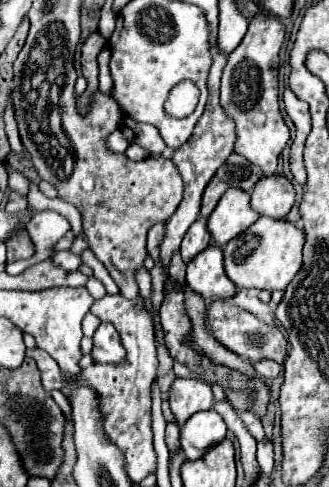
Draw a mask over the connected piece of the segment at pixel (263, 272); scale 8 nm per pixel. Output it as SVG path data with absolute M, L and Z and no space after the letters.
M261 216L245 232L235 236L225 246L225 274L235 286L259 290L285 290L293 276L301 270L301 248L305 236L287 220L273 220Z

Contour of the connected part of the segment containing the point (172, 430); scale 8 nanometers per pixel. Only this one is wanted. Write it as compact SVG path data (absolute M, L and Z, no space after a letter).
M167 424L167 436L165 436L165 442L169 446L169 454L177 454L179 450L179 426L177 424Z

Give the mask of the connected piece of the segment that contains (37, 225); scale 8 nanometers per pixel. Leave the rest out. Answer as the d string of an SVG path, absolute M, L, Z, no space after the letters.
M47 210L47 212L35 214L31 218L31 222L27 222L27 232L33 240L35 254L26 260L7 263L6 272L15 276L33 266L33 264L41 262L43 258L49 258L53 254L54 245L70 228L67 219L55 211Z

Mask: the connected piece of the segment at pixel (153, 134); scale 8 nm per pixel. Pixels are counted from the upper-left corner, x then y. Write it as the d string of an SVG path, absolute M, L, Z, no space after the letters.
M125 115L119 129L131 144L137 144L137 146L149 150L151 156L159 156L165 150L165 142L163 142L159 130L151 124L135 122Z

